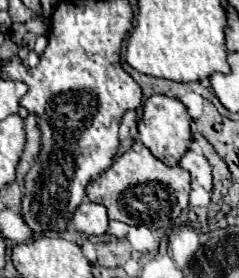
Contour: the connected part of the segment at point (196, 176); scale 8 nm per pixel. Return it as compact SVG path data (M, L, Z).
M186 151L180 161L180 167L184 167L190 173L192 190L212 191L212 167L204 155L194 153L194 151Z

